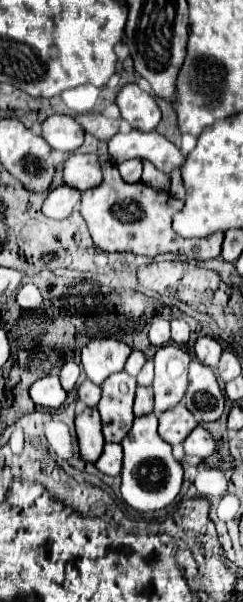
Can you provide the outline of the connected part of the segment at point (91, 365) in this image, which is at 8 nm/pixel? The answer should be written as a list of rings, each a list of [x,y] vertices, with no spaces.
[[[114,338],[90,340],[82,348],[82,366],[86,378],[100,386],[108,376],[124,370],[130,352],[132,350],[128,344]]]

